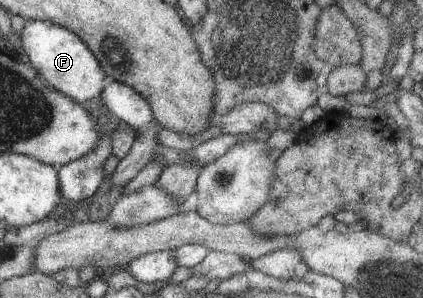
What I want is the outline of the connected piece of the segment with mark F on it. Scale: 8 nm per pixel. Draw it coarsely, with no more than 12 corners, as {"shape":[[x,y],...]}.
{"shape":[[31,19],[20,55],[86,104],[106,74],[72,30]]}

